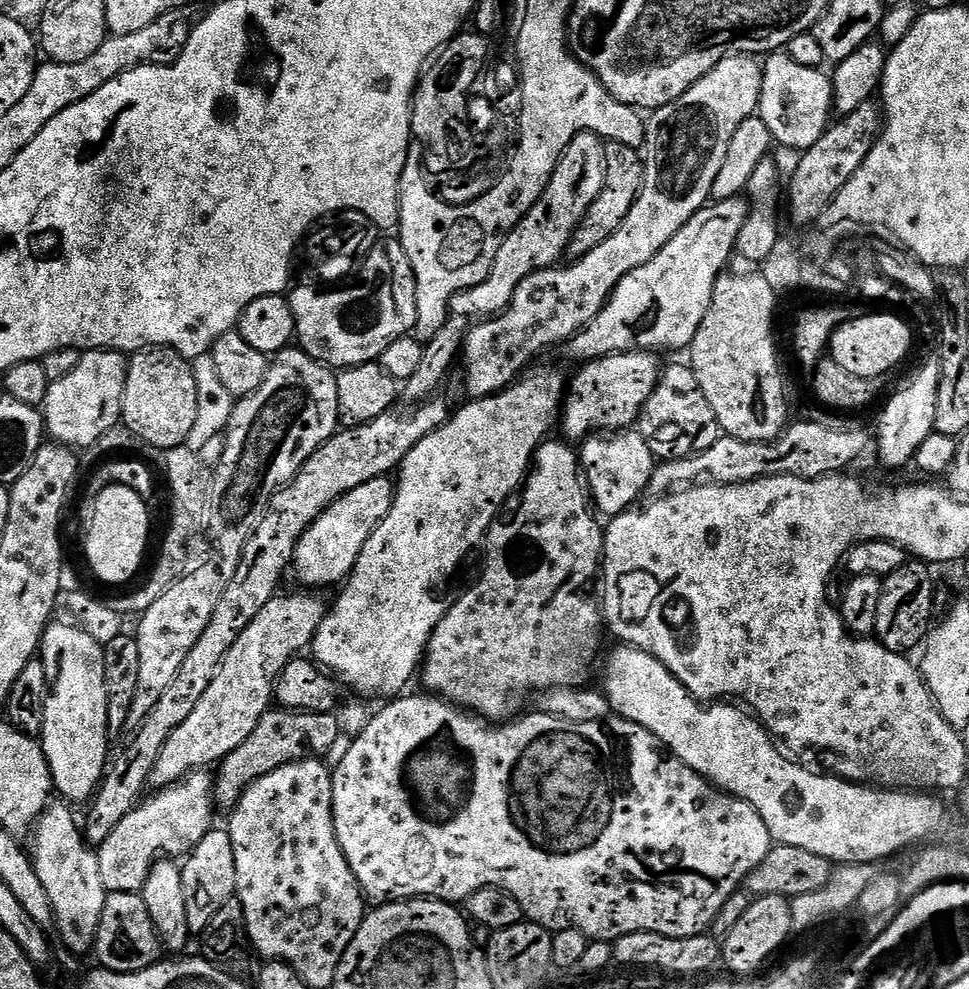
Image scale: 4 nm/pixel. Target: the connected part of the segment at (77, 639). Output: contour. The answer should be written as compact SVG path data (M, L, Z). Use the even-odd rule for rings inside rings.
M52 622L44 632L40 643L38 659L44 664L48 679L48 697L44 707L44 730L42 747L44 757L50 766L52 787L60 792L65 801L91 801L104 777L104 769L108 767L110 751L108 752L108 703L106 702L106 682L104 681L104 645L92 637L86 629L75 622L58 624Z

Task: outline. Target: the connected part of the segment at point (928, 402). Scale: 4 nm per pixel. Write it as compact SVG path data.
M932 358L916 372L916 377L905 388L900 388L888 400L880 412L880 421L874 432L874 448L880 451L880 460L888 468L904 468L915 461L918 450L926 438L936 431L938 414L938 386L940 385L940 362Z

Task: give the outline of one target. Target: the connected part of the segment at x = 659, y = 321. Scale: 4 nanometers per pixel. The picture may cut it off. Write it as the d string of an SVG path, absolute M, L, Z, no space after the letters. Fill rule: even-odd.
M735 196L729 200L717 200L696 211L694 218L650 258L638 270L630 270L622 282L610 294L606 306L596 318L585 328L577 332L563 345L562 351L568 360L577 360L583 366L590 360L603 356L613 356L619 352L655 352L665 354L675 348L687 349L692 343L694 334L698 334L698 326L702 326L702 318L706 318L706 310L710 310L710 302L714 294L714 286L720 275L729 267L728 259L736 252L736 239L748 217L749 203L744 196Z

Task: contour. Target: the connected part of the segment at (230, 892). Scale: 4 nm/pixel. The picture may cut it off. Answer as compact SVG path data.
M213 827L187 853L180 869L182 895L186 897L186 926L189 933L203 934L206 926L226 902L236 894L236 871L234 870L234 846L230 846L230 834L223 827Z

